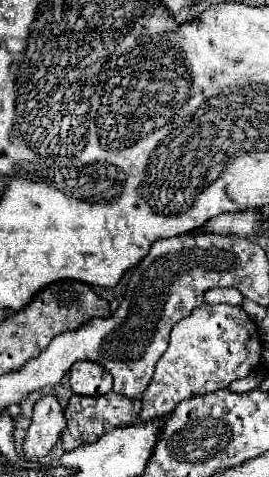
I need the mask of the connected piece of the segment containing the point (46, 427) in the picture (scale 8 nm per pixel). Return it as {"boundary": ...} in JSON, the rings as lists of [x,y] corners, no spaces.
{"boundary":[[[53,395],[40,397],[33,410],[33,422],[27,428],[23,440],[25,458],[31,460],[47,456],[55,446],[55,442],[59,440],[63,428],[65,428],[65,414],[57,398]]]}

